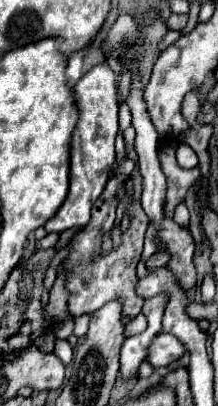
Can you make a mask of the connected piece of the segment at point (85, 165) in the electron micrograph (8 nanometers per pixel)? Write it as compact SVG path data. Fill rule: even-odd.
M99 64L91 68L81 80L73 86L75 100L79 104L79 124L73 132L71 140L71 182L69 182L69 194L57 214L47 220L45 230L47 232L65 232L69 228L83 228L87 226L91 218L91 208L99 194L105 188L105 182L109 178L109 168L115 160L115 136L119 132L117 126L117 86L115 86L115 74L107 64Z

